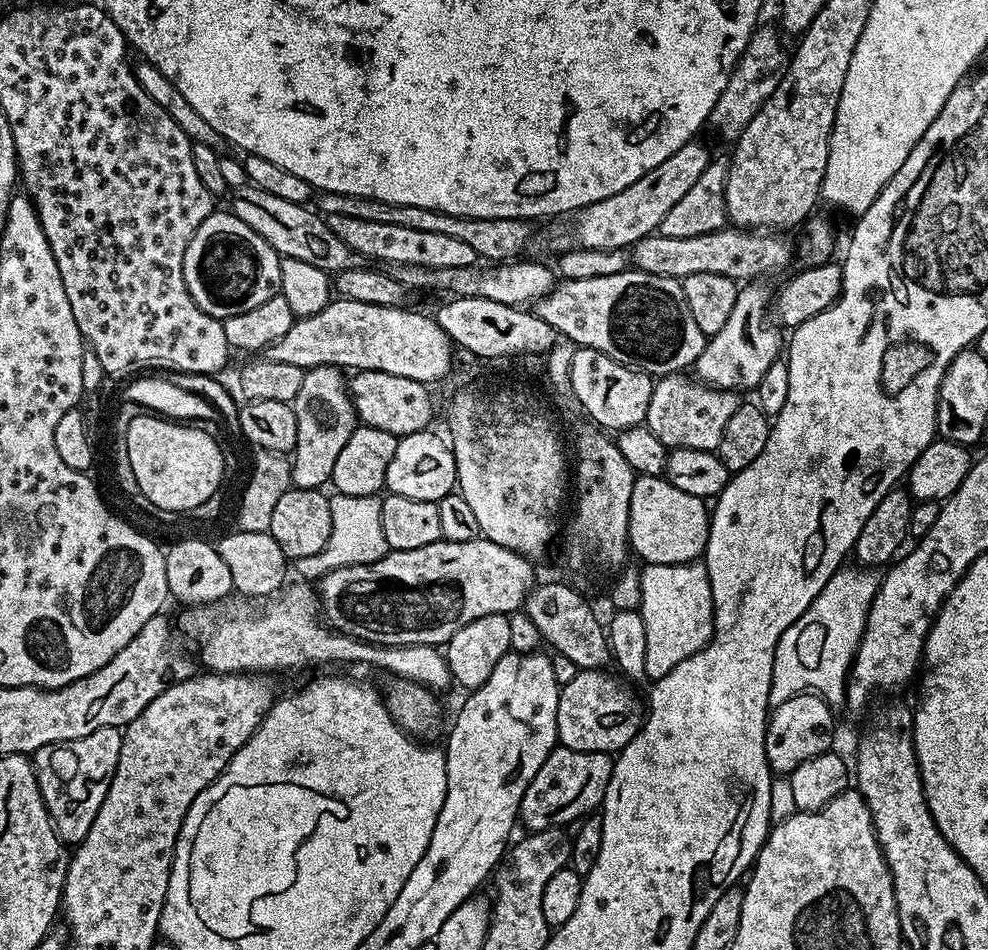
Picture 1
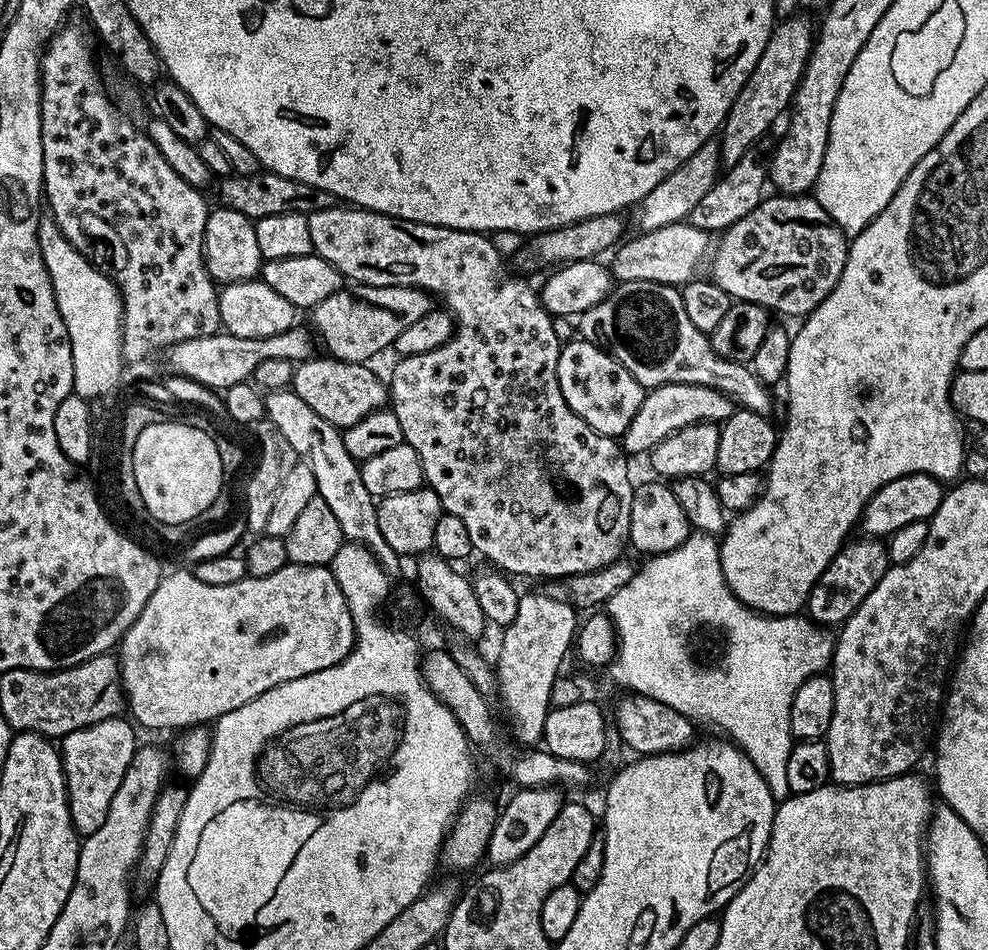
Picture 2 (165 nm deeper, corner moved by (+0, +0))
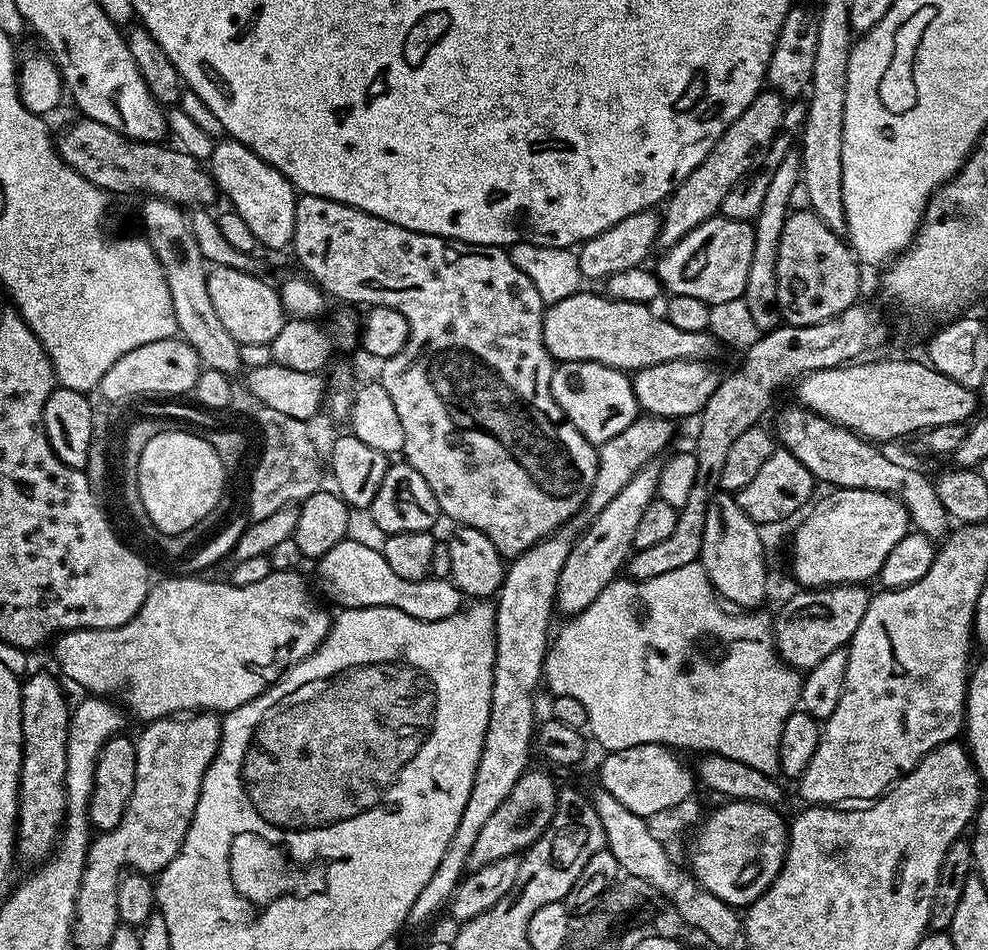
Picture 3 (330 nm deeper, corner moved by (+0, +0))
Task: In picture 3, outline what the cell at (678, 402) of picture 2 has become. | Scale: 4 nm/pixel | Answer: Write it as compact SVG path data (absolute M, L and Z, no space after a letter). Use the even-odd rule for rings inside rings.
M640 414L634 422L630 422L630 426L626 426L626 430L622 430L622 434L614 434L610 442L599 445L596 454L598 470L592 493L584 503L583 514L573 516L557 532L551 532L545 540L539 540L507 565L504 581L494 600L496 661L492 671L492 705L482 754L474 774L474 786L470 790L470 798L466 798L466 810L462 810L462 818L458 818L458 830L454 830L454 838L450 838L450 846L446 846L442 862L438 862L438 870L430 874L430 882L422 886L422 894L418 894L418 898L414 898L414 906L410 906L408 920L411 923L424 924L434 919L443 908L445 911L449 907L457 886L468 872L470 850L482 826L486 826L490 814L506 802L510 790L514 790L521 776L529 771L528 755L534 752L534 733L538 727L536 687L539 684L541 687L544 675L544 660L550 647L548 627L552 624L552 612L556 608L556 591L558 578L562 578L562 566L566 566L566 558L570 558L570 550L576 545L576 539L588 527L589 518L602 514L606 505L621 492L622 486L626 486L638 470L657 459L655 456L672 440L672 428L674 424L671 420Z

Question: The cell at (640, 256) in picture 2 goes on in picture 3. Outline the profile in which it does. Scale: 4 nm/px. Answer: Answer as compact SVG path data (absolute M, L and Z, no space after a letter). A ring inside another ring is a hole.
M719 214L702 222L686 238L670 246L654 271L665 293L689 295L709 306L743 297L754 251L755 230L747 220L731 220Z

